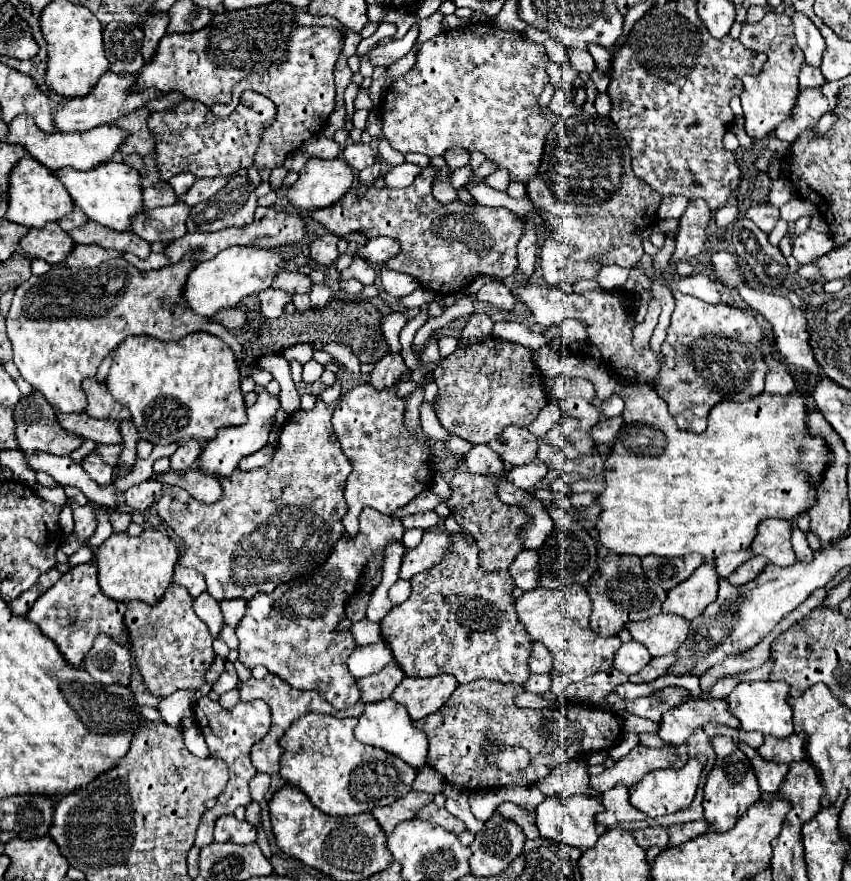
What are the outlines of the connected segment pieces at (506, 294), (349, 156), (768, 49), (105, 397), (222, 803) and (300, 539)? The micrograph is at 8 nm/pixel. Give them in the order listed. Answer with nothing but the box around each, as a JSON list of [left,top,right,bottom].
[[482,283,514,311],[342,143,376,171],[740,11,804,141],[82,379,130,421],[194,697,270,847],[156,399,352,601]]

